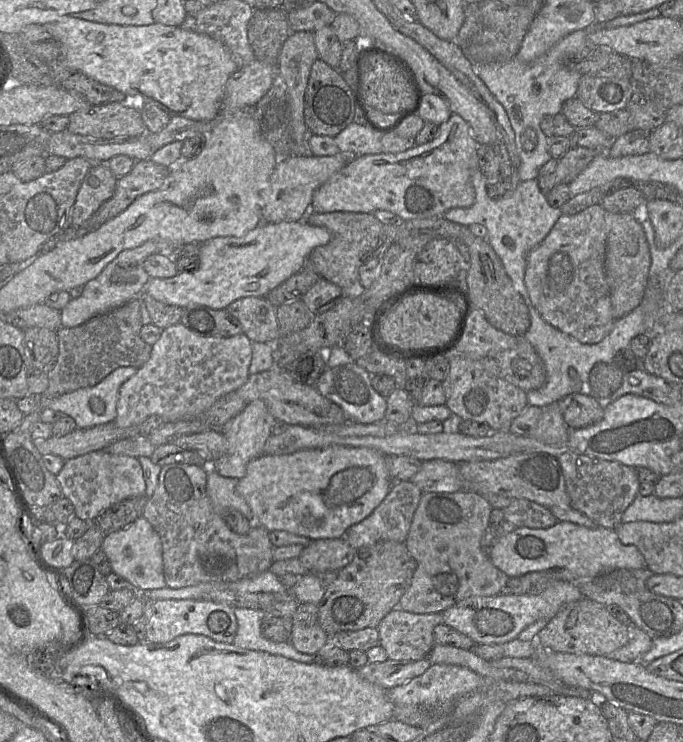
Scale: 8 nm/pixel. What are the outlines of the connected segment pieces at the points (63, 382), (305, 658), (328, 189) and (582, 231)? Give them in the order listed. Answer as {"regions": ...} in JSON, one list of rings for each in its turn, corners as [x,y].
{"regions":[[[[139,295],[108,313],[91,318],[82,325],[73,328],[60,328],[57,331],[59,344],[57,362],[53,369],[47,373],[49,386],[43,395],[34,396],[54,399],[80,388],[95,386],[118,367],[134,367],[137,369],[142,367],[150,358],[152,346],[147,344],[140,336],[143,326],[140,313],[140,299]]],[[[234,607],[237,619],[237,632],[233,644],[241,648],[263,651],[273,655],[301,662],[315,662],[315,655],[297,651],[290,642],[272,642],[261,633],[261,622],[265,616],[261,609]]],[[[452,113],[449,119],[438,126],[435,138],[422,145],[413,145],[400,153],[365,154],[353,157],[342,169],[333,174],[313,194],[310,212],[358,212],[373,213],[386,210],[403,220],[443,217],[453,208],[467,208],[475,202],[472,184],[472,170],[478,168],[474,138],[469,124],[458,114]]],[[[600,204],[592,205],[577,214],[562,213],[545,239],[527,256],[524,282],[531,304],[548,323],[585,344],[602,341],[616,321],[605,273],[606,214],[607,211]]]]}

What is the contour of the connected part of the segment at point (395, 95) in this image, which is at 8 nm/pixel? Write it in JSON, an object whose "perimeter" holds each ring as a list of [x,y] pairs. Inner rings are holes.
{"perimeter":[[[367,54],[359,62],[361,100],[369,118],[380,126],[390,126],[416,103],[414,91],[400,69],[378,54]]]}

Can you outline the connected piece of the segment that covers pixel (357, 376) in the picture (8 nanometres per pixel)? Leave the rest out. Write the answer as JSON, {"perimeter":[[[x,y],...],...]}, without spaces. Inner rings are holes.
{"perimeter":[[[354,361],[333,368],[326,368],[319,377],[315,388],[319,393],[342,408],[348,420],[371,424],[385,420],[386,398],[372,387],[370,374]]]}

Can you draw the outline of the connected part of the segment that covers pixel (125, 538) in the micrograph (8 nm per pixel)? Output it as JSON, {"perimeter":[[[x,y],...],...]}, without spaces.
{"perimeter":[[[144,517],[137,518],[122,530],[106,534],[101,549],[110,562],[112,572],[126,579],[131,588],[151,590],[166,587],[161,539]]]}

